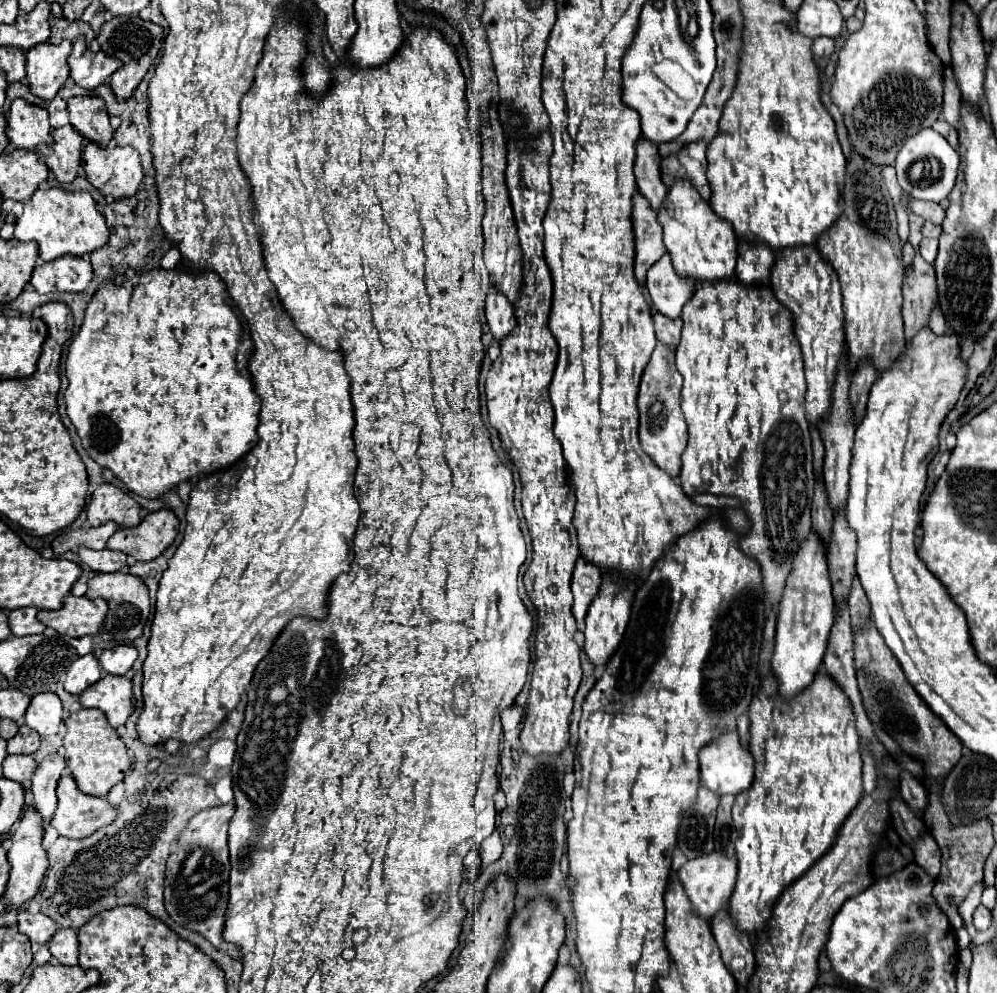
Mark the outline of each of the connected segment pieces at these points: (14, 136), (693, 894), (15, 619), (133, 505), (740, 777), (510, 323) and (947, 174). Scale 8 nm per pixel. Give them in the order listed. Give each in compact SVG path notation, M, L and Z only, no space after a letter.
M15 99L7 117L7 137L15 149L35 149L39 143L51 145L49 115L45 109Z
M707 853L707 855L701 855L693 861L687 861L679 871L677 871L677 877L679 881L683 883L685 891L687 891L687 897L689 901L693 903L695 907L695 913L699 917L705 917L705 919L711 919L721 907L727 905L731 893L733 893L733 887L735 887L735 877L737 877L737 859L735 857L727 857L723 853Z
M23 607L23 609L9 611L9 625L11 625L13 635L17 635L17 637L35 635L45 629L45 625L41 625L41 621L37 621L35 607Z
M103 483L91 495L87 509L87 521L91 527L115 521L119 527L135 527L141 523L141 507L127 493L117 489L111 483Z
M737 731L723 733L719 739L707 743L699 753L701 763L701 779L707 789L711 789L717 795L737 795L753 783L753 757L747 749L747 745L741 743Z
M493 285L487 295L485 315L487 315L489 329L497 341L501 341L515 327L515 313L513 313L511 301L501 291L497 291Z
M921 129L899 149L897 159L895 159L895 169L897 169L899 185L905 193L909 193L915 199L939 203L941 199L949 195L949 191L955 185L955 177L959 169L959 155L941 133L937 133L935 129Z

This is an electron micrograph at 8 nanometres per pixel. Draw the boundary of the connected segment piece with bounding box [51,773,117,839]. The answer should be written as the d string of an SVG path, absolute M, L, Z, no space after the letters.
M61 775L57 783L57 809L51 825L59 835L69 839L83 839L109 825L117 817L117 809L101 797L91 797L79 791L71 775Z

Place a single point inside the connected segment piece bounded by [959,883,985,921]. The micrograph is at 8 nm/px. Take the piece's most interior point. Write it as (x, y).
(966, 909)

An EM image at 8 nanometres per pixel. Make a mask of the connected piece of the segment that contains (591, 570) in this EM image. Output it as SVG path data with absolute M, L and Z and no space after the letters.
M579 557L571 579L571 589L575 597L573 615L577 621L585 619L587 609L599 591L599 585L601 585L601 569L597 569L597 565L589 565L587 561L583 561L583 557Z

